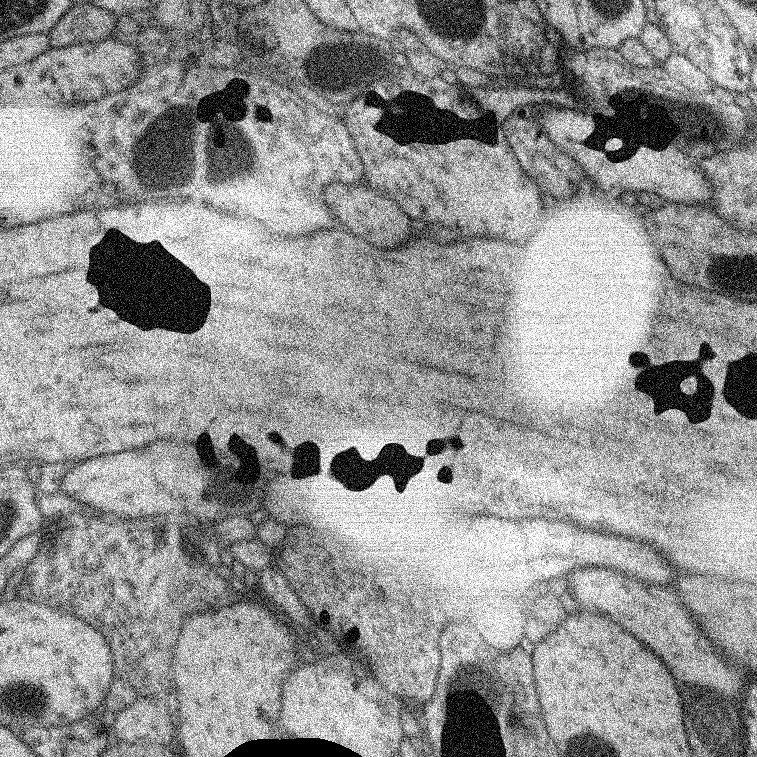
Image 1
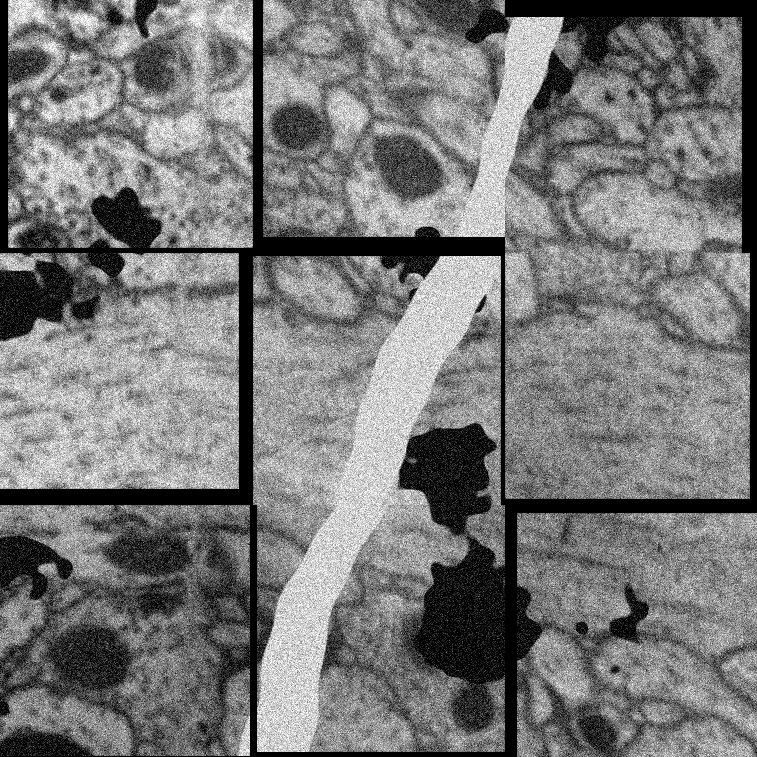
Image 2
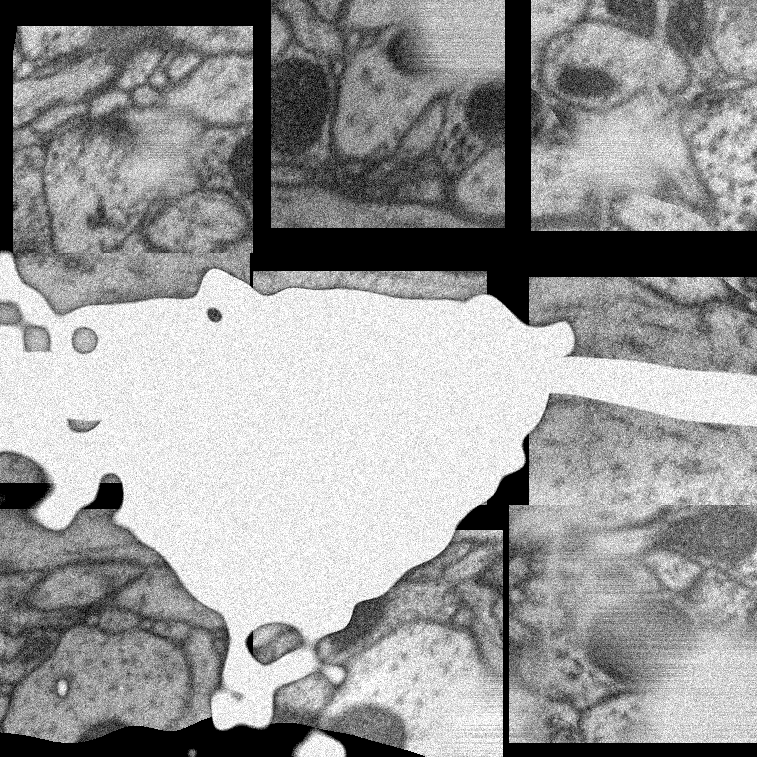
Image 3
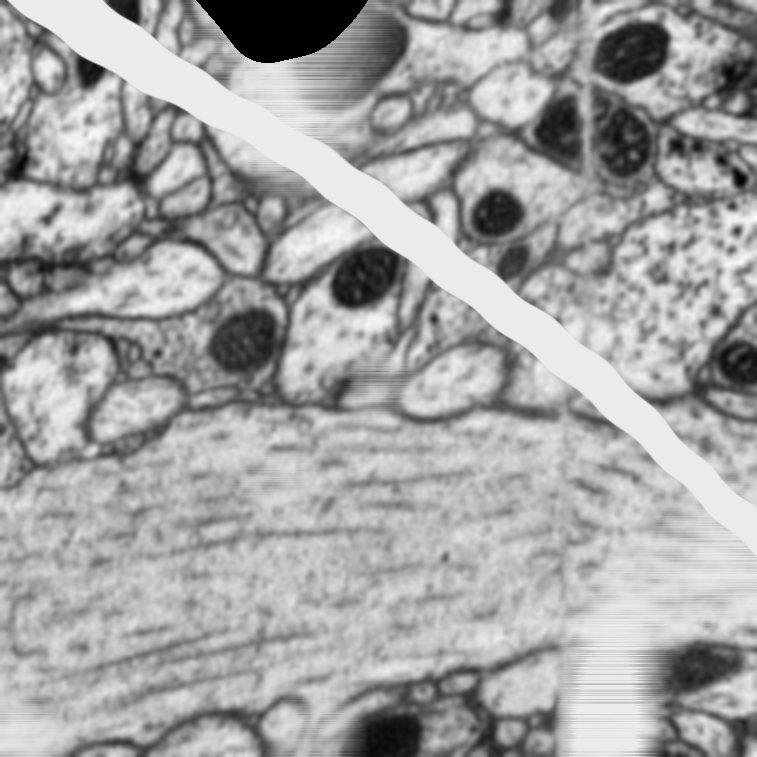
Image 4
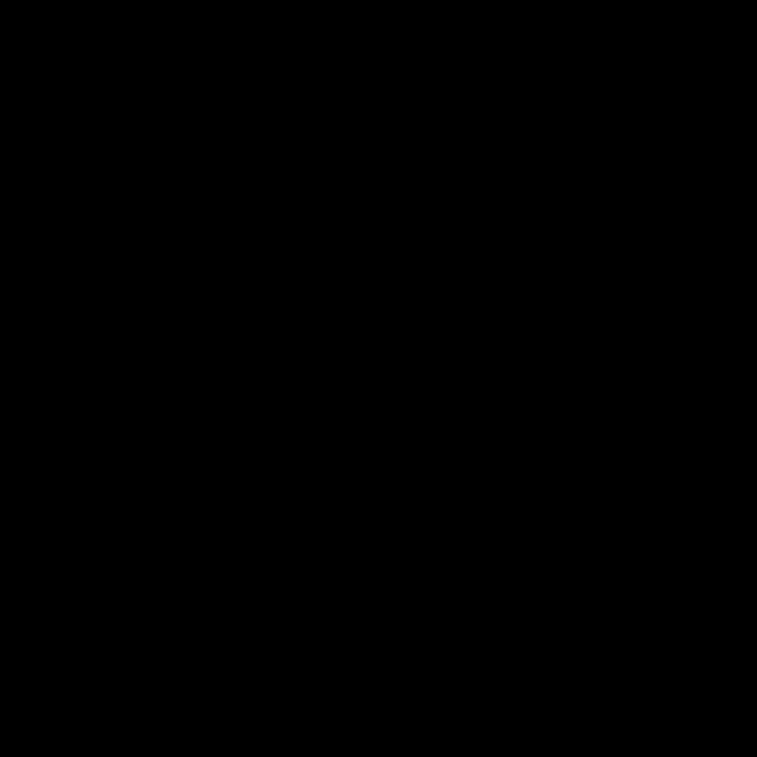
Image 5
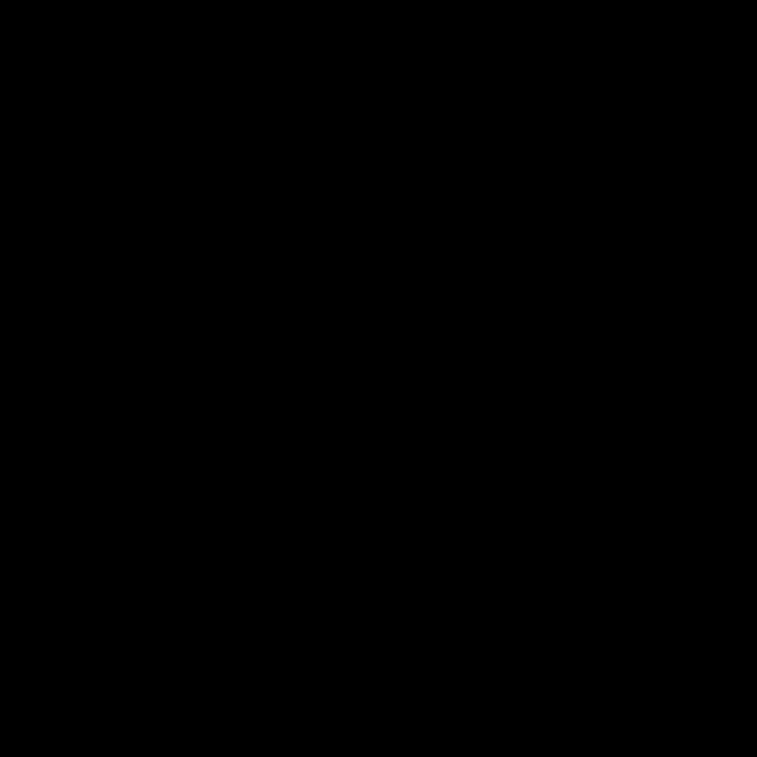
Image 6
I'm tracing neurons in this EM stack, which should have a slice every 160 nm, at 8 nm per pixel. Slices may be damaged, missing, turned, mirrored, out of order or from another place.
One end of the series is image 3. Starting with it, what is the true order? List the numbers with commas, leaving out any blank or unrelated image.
3, 4, 2, 1

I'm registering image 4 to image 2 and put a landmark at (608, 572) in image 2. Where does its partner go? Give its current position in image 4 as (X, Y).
(227, 655)

